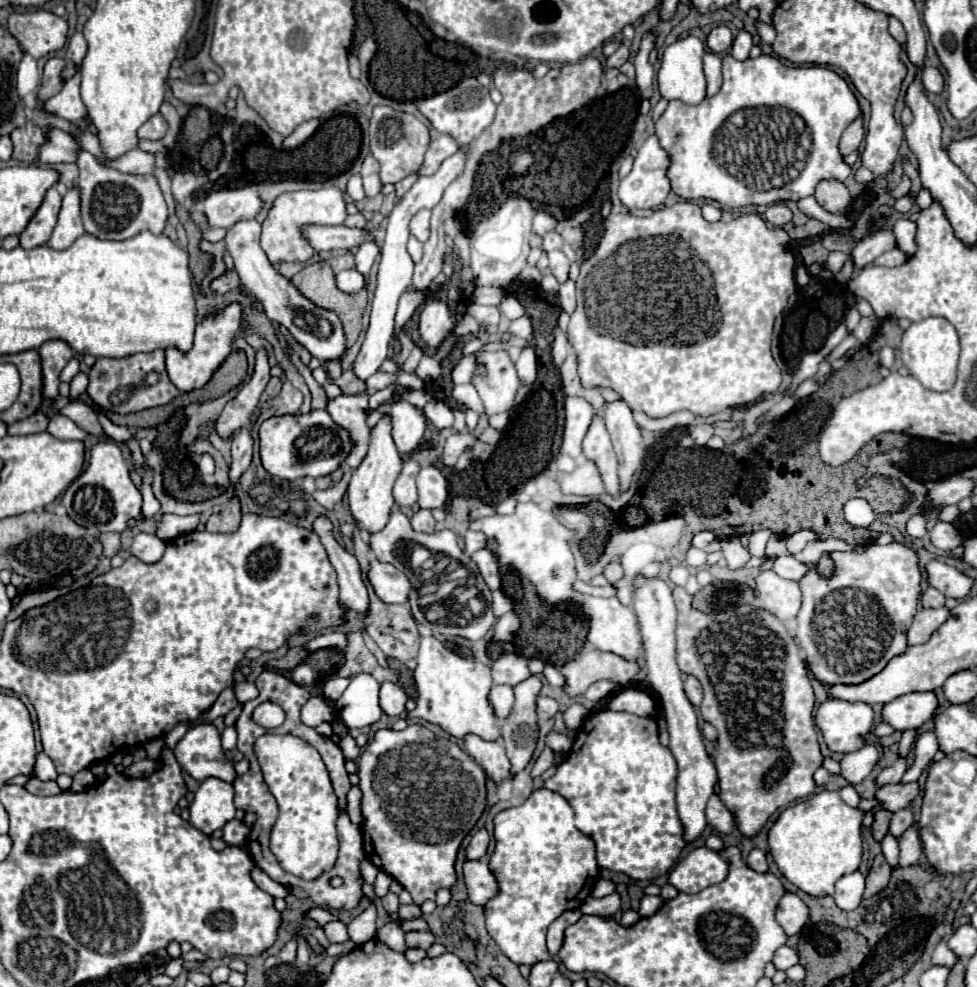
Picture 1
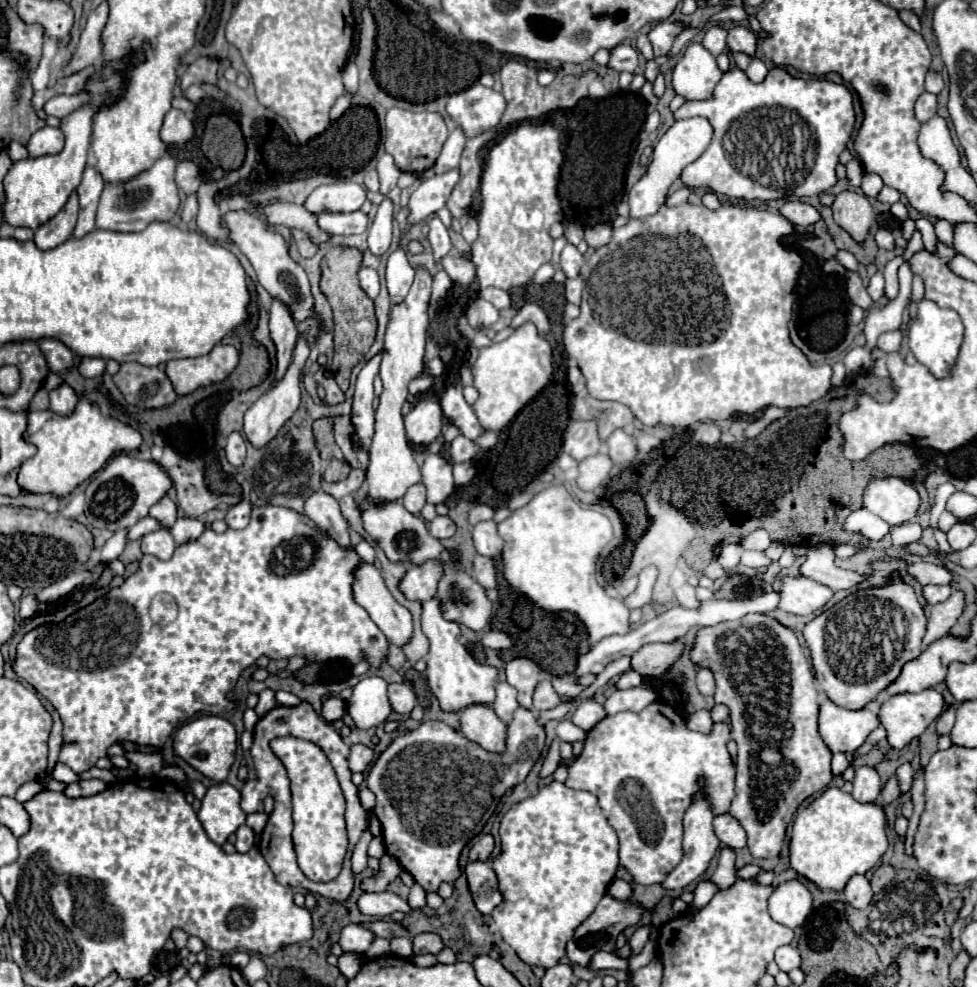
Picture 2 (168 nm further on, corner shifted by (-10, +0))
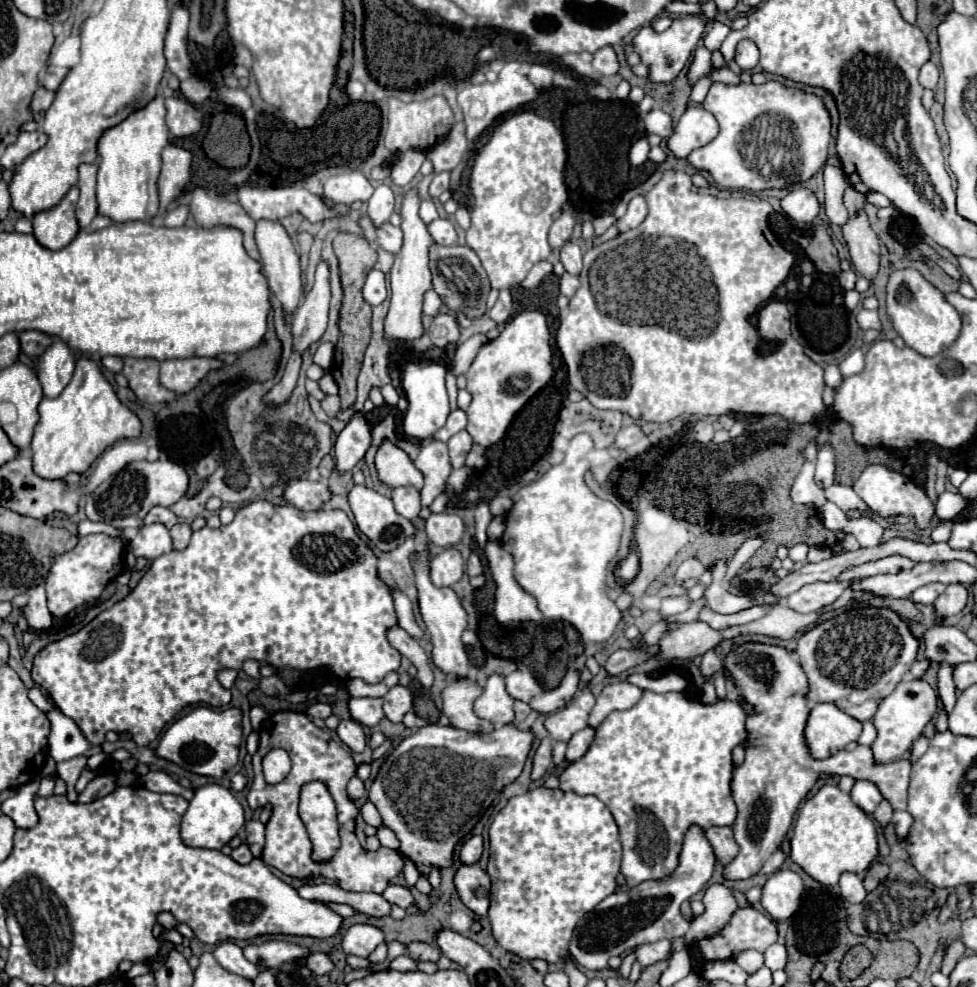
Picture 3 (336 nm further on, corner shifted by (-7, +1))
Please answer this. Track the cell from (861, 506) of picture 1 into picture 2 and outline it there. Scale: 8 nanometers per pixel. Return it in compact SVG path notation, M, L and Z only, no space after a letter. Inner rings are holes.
M864 508L850 512L846 516L842 528L848 532L862 534L868 540L880 540L890 532L890 526L882 518L876 518L872 512L868 512Z

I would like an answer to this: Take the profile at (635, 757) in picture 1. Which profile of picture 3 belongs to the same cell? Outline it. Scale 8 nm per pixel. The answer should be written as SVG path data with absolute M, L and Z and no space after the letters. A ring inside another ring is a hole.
M645 691L635 707L607 715L595 729L589 751L579 761L569 763L559 775L559 787L579 795L595 795L609 807L621 833L621 873L627 885L635 887L647 879L663 879L675 871L683 835L691 823L733 825L737 807L729 787L733 773L731 749L745 737L745 711L739 703L719 701L715 705L703 705L683 693L659 695Z

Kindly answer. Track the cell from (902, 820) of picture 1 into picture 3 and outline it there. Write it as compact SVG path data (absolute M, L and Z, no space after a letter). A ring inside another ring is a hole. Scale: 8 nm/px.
M733 643L731 651L723 659L725 671L731 677L731 681L737 687L737 693L743 697L745 703L753 707L753 713L747 715L745 727L747 727L747 737L743 741L745 747L745 763L733 771L731 779L731 795L737 805L737 819L733 823L733 833L735 841L739 845L739 855L725 867L725 877L727 879L747 879L755 875L761 865L767 861L771 853L775 853L785 839L793 813L797 811L797 805L805 799L805 795L813 789L821 773L831 773L831 775L851 775L853 779L869 779L873 781L881 795L893 805L893 809L907 809L907 787L909 787L909 771L911 763L909 759L899 759L889 765L873 765L873 751L871 747L861 747L857 745L855 751L841 750L837 754L826 759L813 759L805 741L805 725L809 719L809 705L807 705L807 677L805 671L801 669L801 663L793 653L789 653L781 645L765 645L765 643L743 643L737 645Z

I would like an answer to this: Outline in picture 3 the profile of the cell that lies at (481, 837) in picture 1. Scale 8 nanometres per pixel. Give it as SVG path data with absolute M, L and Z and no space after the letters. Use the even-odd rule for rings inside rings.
M471 837L461 849L461 861L473 865L481 859L481 853L483 853L483 837Z

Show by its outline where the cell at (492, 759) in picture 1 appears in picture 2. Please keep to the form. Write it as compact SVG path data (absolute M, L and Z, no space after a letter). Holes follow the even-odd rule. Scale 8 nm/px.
M472 704L460 710L460 732L484 750L504 750L506 724L486 704Z

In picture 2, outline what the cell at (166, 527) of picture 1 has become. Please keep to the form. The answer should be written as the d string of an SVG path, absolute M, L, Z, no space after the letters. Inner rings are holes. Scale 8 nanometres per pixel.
M142 518L138 524L134 524L132 528L128 528L126 532L126 540L128 542L132 542L132 540L140 540L142 536L146 536L148 532L154 532L154 530L158 530L158 528L162 528L154 518Z

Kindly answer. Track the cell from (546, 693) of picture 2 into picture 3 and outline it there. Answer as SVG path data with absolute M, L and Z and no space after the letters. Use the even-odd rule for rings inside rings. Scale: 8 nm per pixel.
M527 667L513 671L505 677L505 685L507 685L507 693L513 699L521 699L525 703L529 703L537 693L541 693L541 685L537 683L537 679L533 677L533 673L529 673Z

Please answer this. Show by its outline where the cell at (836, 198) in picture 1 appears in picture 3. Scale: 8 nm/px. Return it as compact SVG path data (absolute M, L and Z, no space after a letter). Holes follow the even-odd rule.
M849 187L843 195L843 203L849 211L849 221L841 231L851 253L851 263L863 277L873 279L879 269L879 241L865 213L865 195Z

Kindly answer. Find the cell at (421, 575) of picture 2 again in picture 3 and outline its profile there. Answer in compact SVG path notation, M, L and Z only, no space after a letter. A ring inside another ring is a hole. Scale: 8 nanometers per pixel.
M445 549L439 555L435 555L429 561L429 577L431 583L437 587L449 587L457 583L463 573L461 573L461 553L457 549Z

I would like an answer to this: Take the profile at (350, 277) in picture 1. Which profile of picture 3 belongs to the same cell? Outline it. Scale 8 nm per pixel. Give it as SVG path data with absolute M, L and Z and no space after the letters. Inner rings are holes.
M371 271L365 279L365 287L363 287L363 297L369 305L379 305L385 301L387 297L387 289L385 289L385 275L381 271Z

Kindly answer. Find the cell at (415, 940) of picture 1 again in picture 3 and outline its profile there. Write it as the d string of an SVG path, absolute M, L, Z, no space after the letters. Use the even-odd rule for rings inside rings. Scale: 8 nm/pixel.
M413 941L407 945L409 949L409 957L415 961L437 961L441 951L435 945L429 943L421 943L421 941Z

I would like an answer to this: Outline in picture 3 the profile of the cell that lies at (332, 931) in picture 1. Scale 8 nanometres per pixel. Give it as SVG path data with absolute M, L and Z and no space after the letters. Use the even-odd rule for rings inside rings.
M357 923L357 925L351 925L343 935L343 951L357 957L369 957L381 941L383 941L381 929L373 925Z

